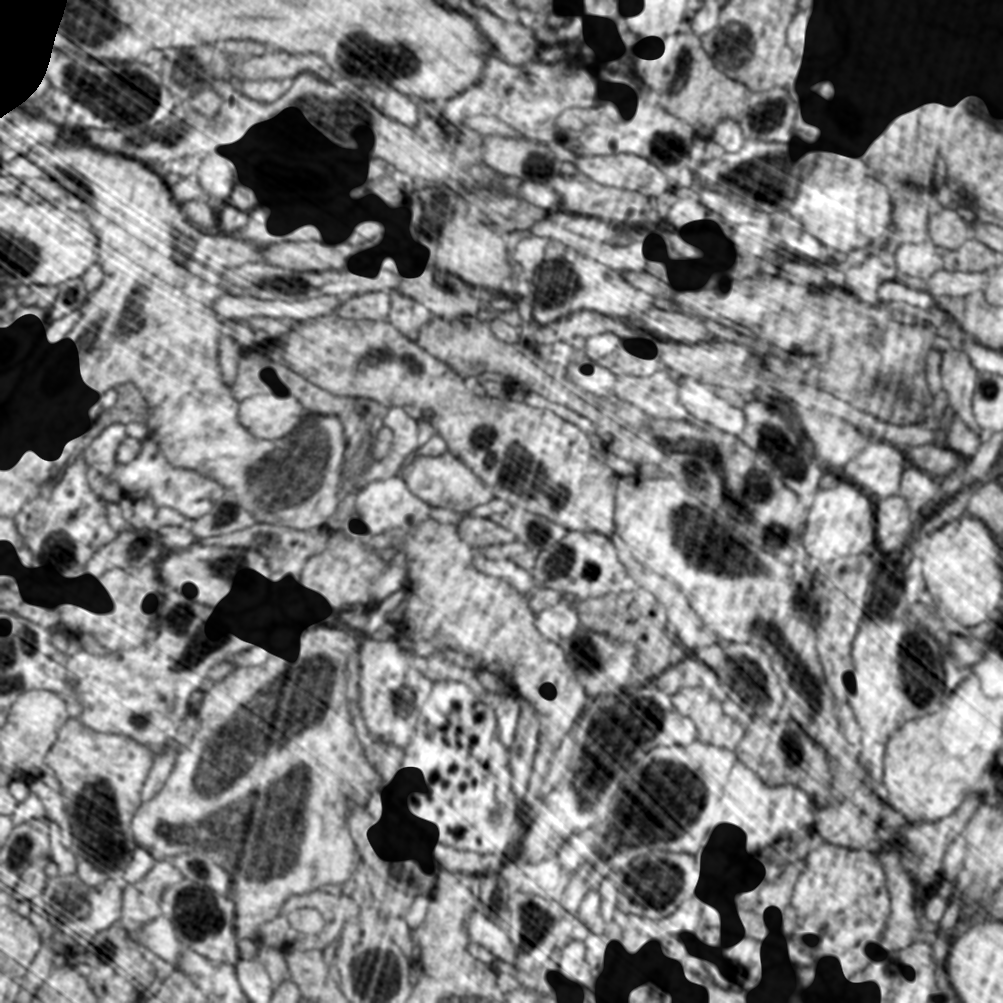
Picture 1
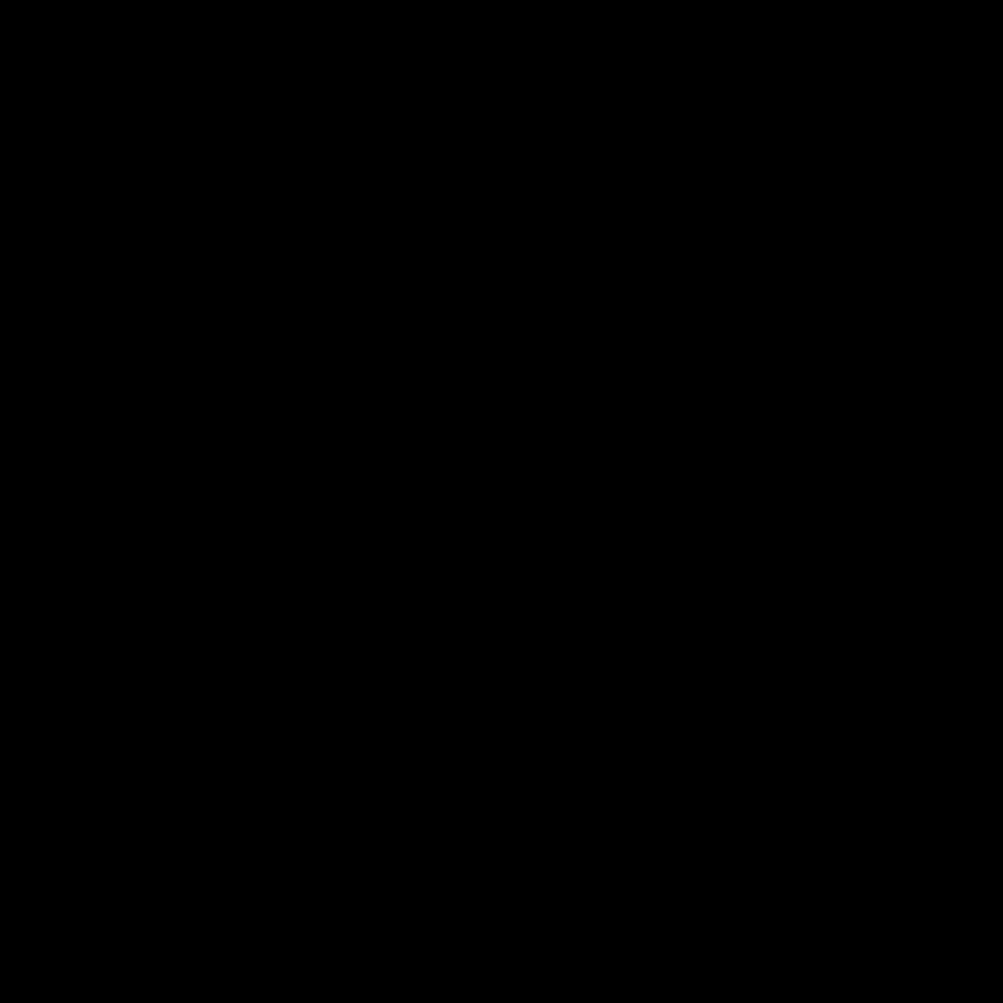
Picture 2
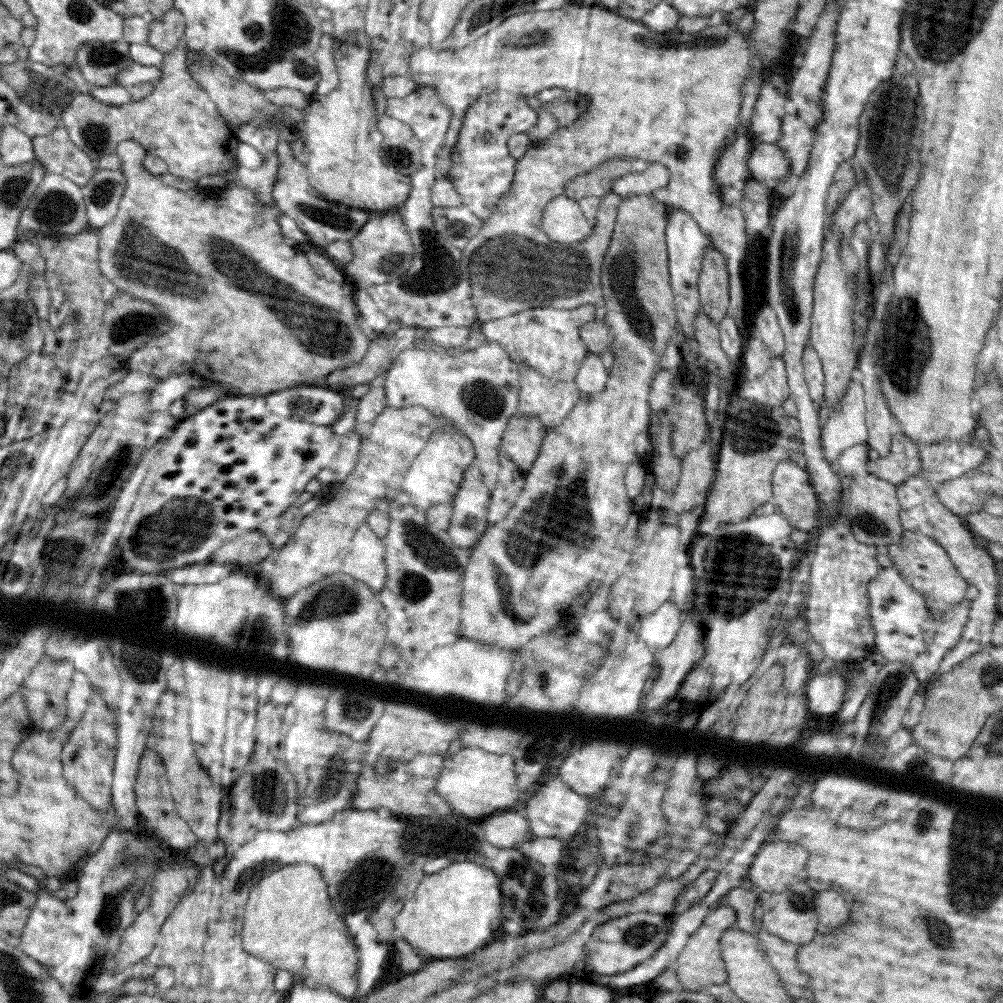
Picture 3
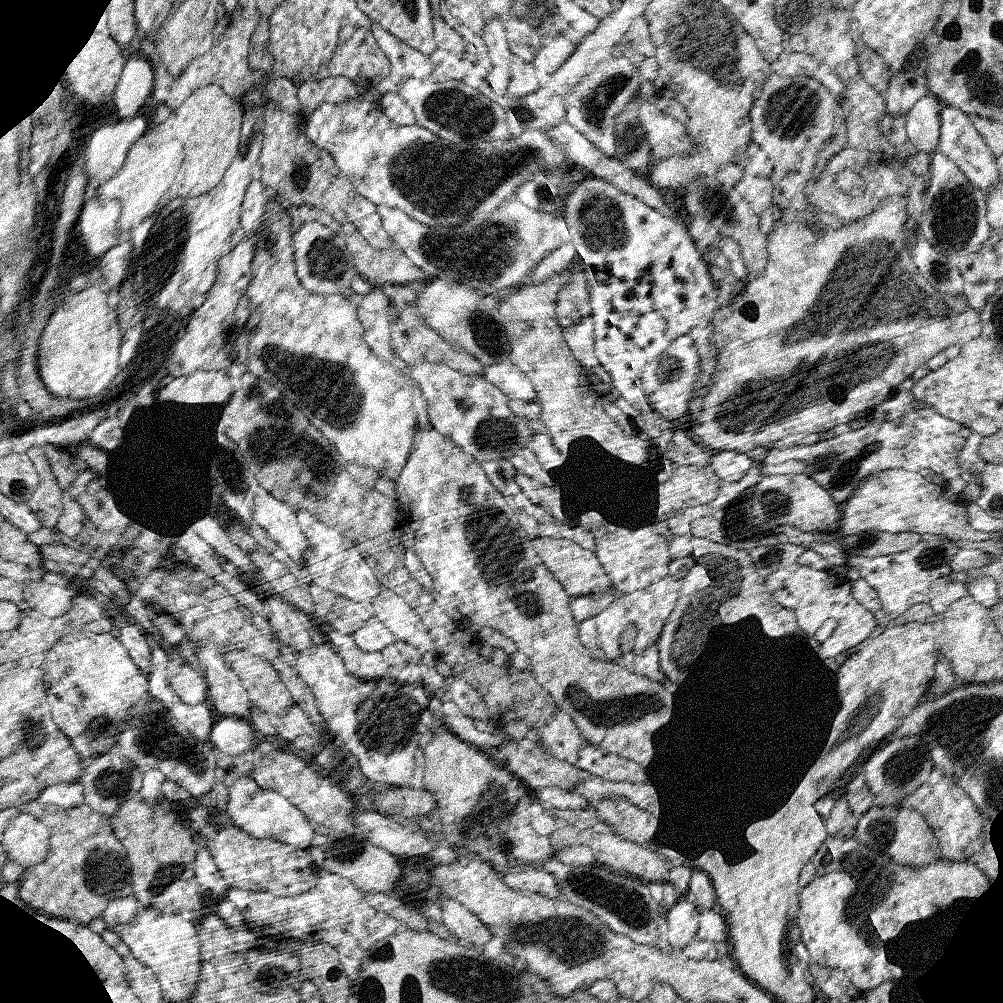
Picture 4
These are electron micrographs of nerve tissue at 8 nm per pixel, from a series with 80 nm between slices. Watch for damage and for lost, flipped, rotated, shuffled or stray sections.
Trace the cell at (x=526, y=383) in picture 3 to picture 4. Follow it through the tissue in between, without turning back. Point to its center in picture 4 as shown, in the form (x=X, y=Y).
(x=583, y=607)

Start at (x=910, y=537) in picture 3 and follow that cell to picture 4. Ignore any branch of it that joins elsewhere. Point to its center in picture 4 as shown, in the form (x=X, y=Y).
(x=243, y=863)

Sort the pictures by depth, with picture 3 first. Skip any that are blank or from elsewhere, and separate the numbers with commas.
3, 4, 1

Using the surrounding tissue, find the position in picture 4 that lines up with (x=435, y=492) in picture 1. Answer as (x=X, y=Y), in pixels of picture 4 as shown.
(x=589, y=565)

